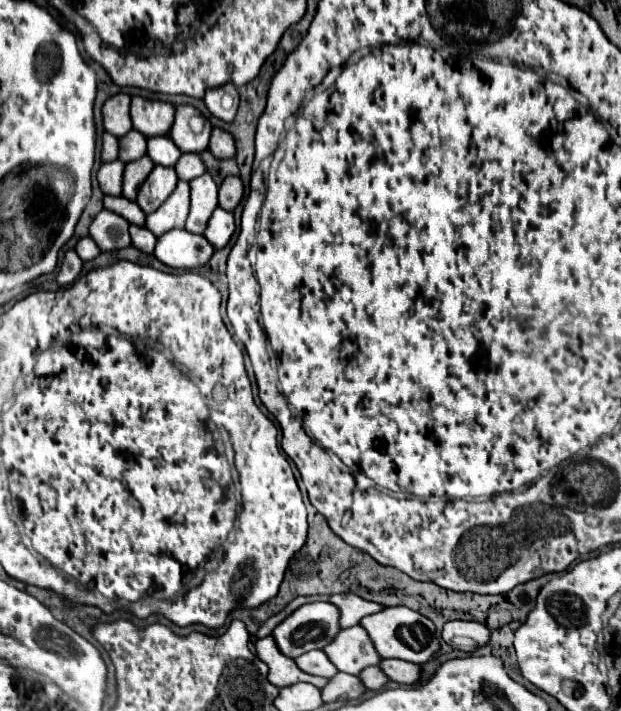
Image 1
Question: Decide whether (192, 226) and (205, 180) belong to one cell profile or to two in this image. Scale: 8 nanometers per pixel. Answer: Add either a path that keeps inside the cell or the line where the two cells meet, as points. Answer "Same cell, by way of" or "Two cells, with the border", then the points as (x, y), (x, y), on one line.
Same cell, by way of (202, 203)

